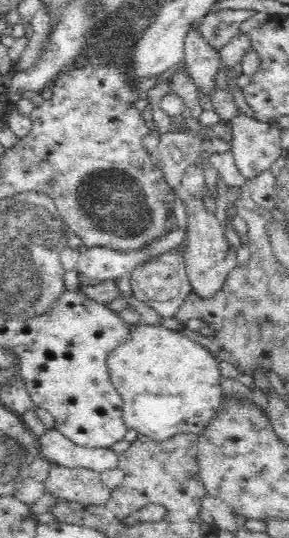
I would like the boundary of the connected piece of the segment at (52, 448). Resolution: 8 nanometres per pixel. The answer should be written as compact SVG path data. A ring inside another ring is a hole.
M54 427L37 436L42 457L55 466L83 468L103 473L118 467L117 453L110 447L82 447Z

